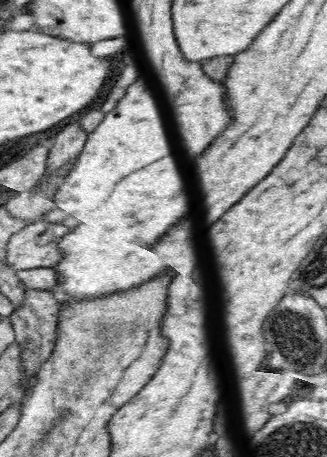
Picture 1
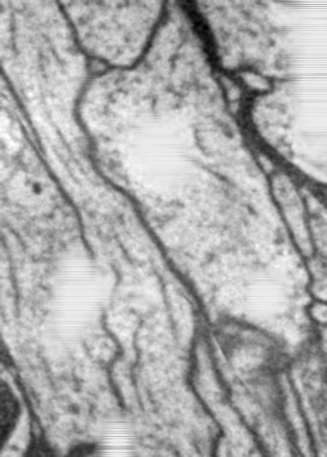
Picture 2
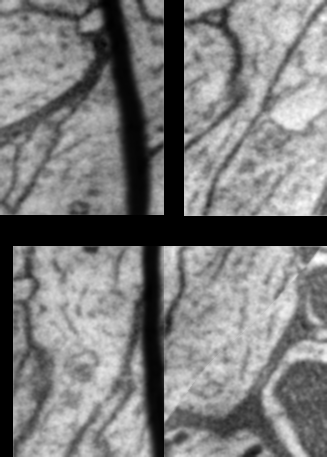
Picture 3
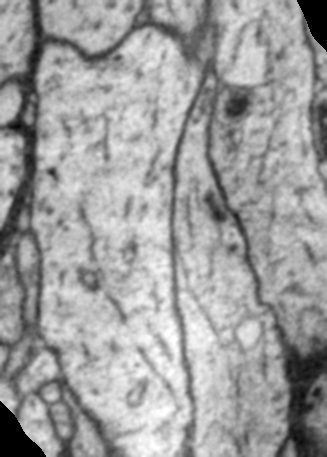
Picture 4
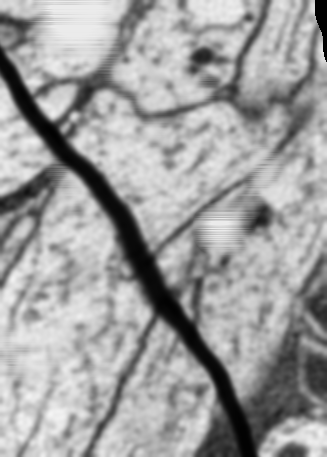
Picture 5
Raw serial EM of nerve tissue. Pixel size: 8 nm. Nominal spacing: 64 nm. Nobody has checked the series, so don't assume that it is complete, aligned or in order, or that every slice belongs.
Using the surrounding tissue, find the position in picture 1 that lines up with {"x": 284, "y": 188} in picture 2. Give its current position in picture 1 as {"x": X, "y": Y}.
{"x": 64, "y": 147}

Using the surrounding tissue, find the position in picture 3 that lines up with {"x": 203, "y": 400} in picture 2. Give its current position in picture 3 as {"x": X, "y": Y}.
{"x": 127, "y": 397}

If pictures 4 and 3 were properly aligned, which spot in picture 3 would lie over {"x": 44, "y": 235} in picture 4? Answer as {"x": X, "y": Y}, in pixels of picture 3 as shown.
{"x": 58, "y": 148}

